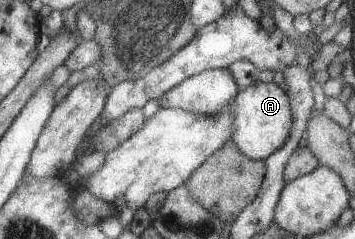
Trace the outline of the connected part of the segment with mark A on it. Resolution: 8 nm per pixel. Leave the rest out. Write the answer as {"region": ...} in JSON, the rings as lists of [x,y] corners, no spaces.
{"region":[[[259,82],[242,89],[234,100],[235,140],[242,151],[255,160],[267,160],[276,154],[292,137],[295,130],[295,111],[291,92],[274,82]]]}

